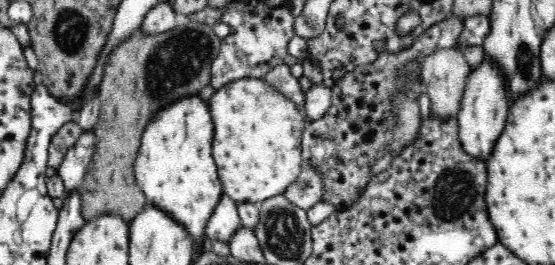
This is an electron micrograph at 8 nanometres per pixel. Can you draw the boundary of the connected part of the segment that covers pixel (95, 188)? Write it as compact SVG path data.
M195 21L159 33L145 33L139 27L123 37L122 41L110 50L102 66L102 79L99 84L99 100L103 107L98 116L99 123L93 126L96 138L94 153L80 187L82 216L85 220L107 212L115 212L130 222L145 208L148 199L136 182L134 163L147 121L155 111L162 109L166 104L185 95L199 94L201 88L210 83L211 63L219 52L220 44L221 39L213 31L213 26Z

